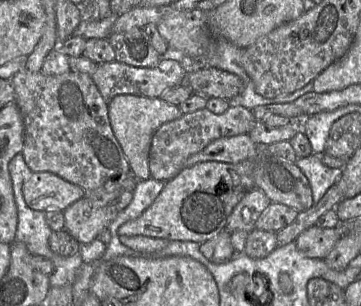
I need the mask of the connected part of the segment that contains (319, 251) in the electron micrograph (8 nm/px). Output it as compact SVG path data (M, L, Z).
M314 225L303 231L294 242L303 256L324 260L341 238L336 228Z

